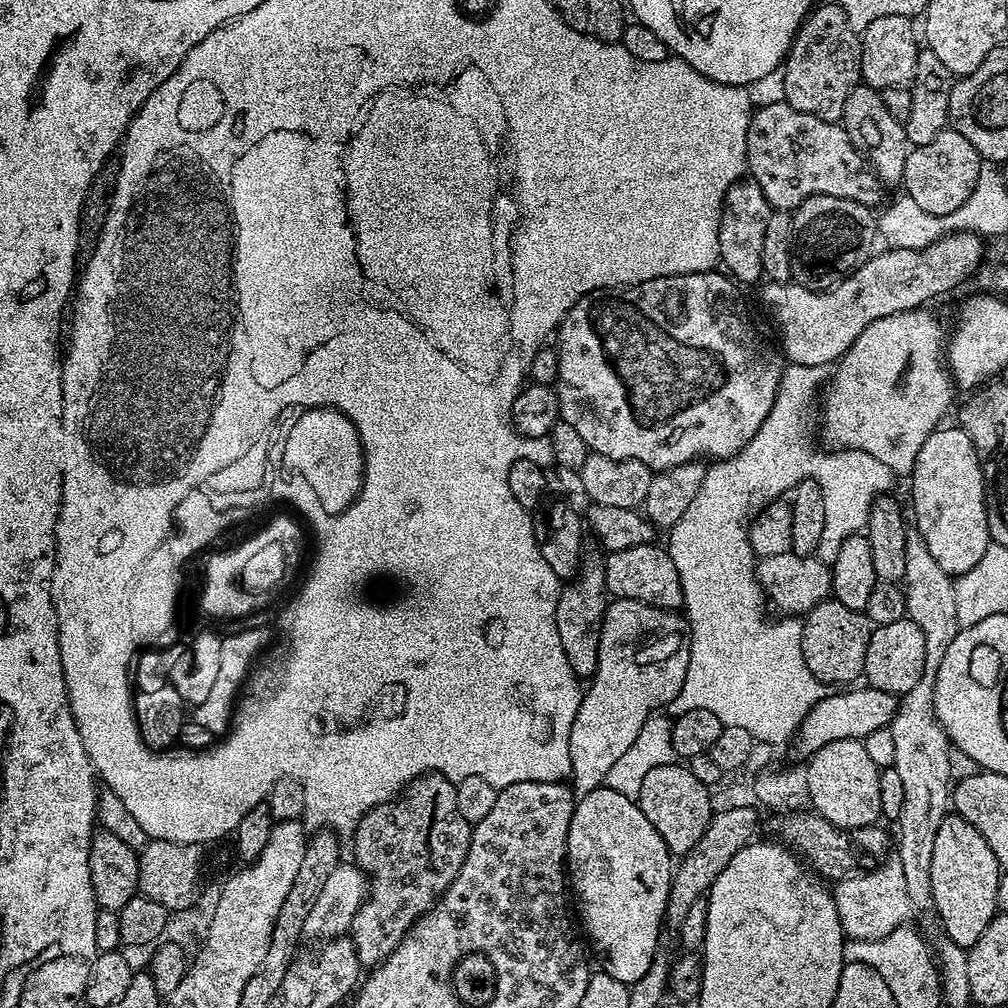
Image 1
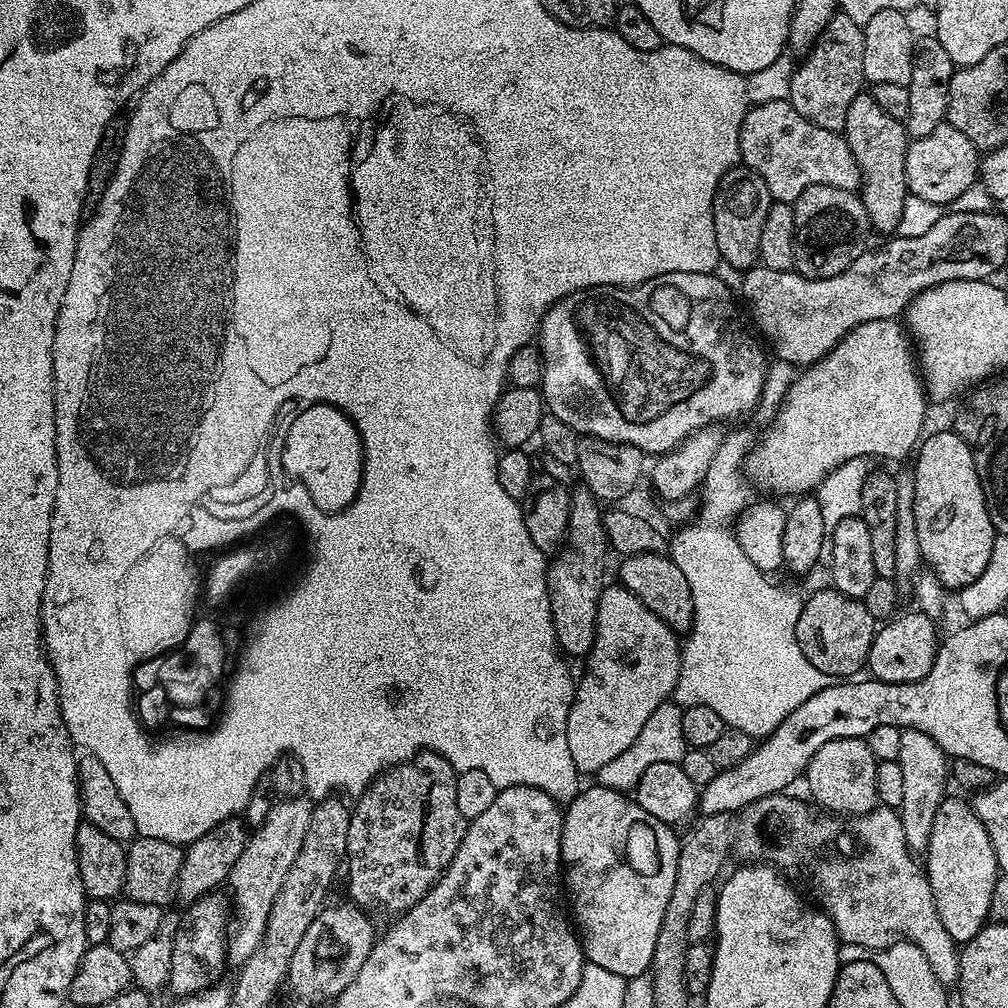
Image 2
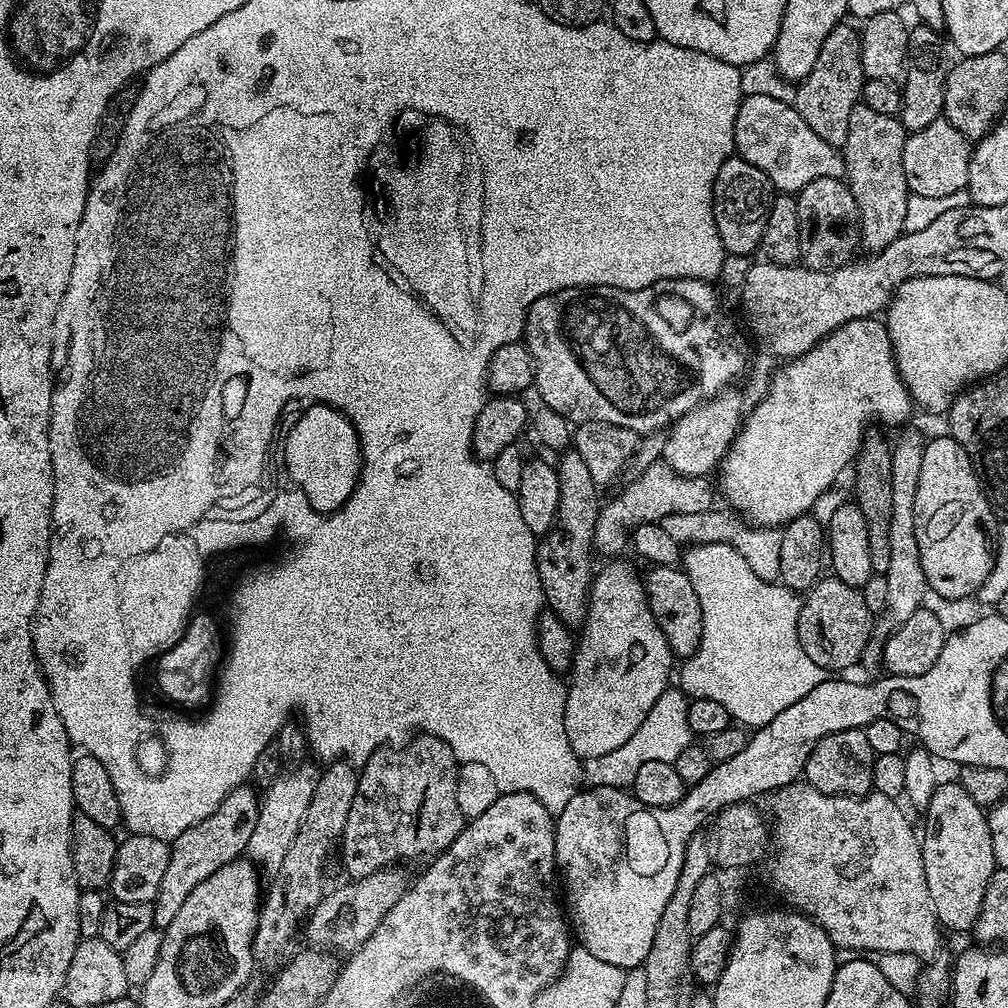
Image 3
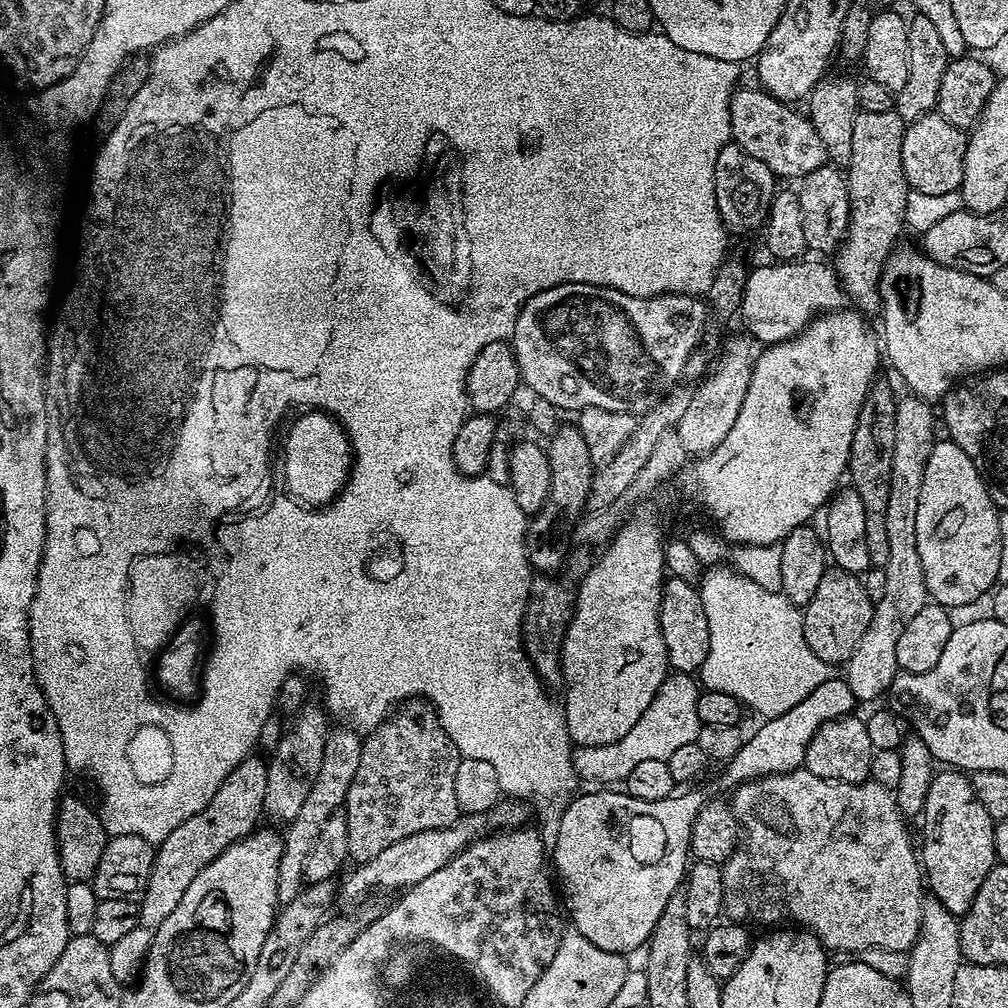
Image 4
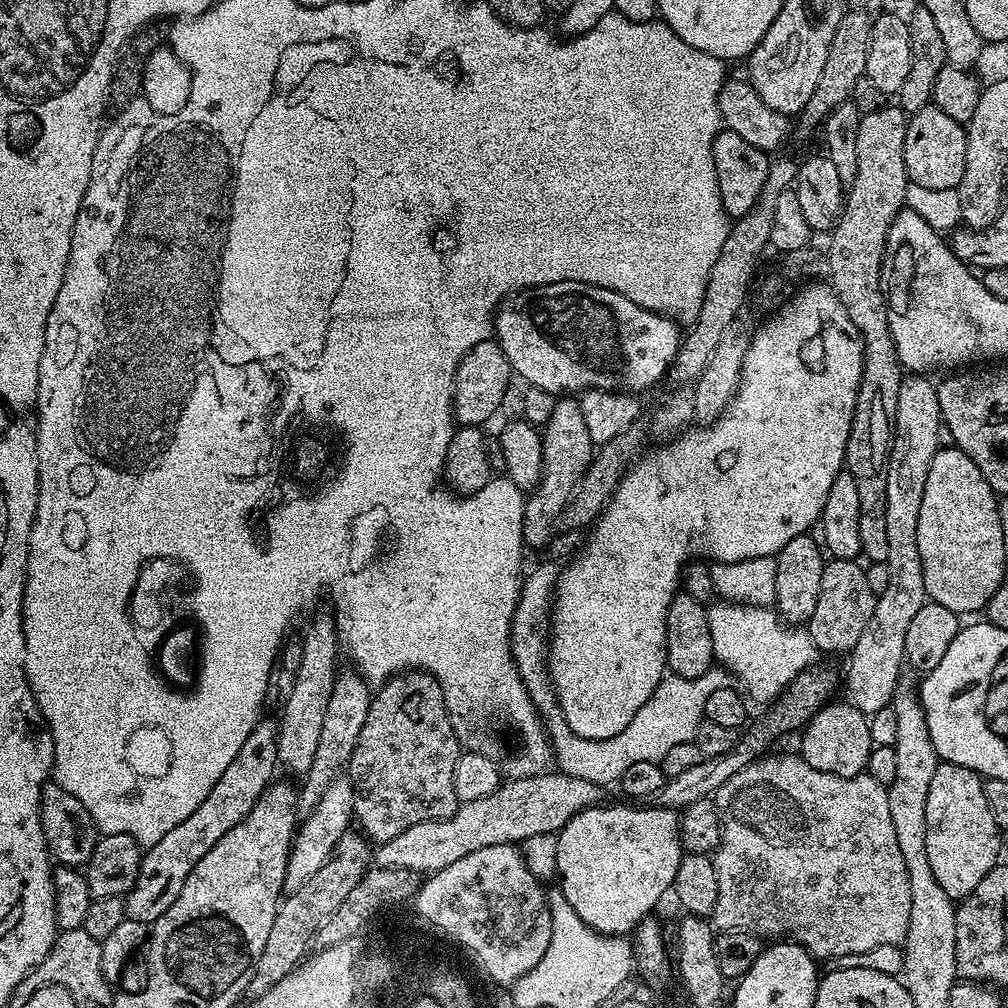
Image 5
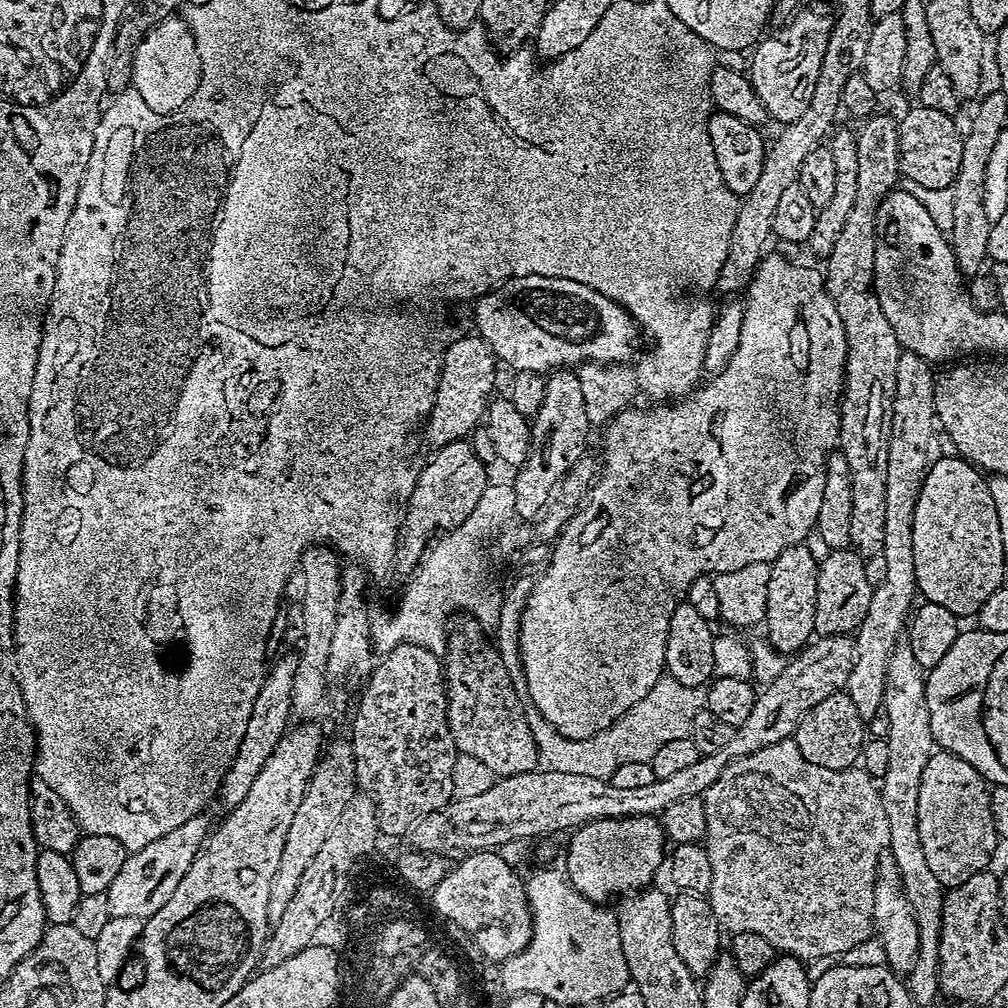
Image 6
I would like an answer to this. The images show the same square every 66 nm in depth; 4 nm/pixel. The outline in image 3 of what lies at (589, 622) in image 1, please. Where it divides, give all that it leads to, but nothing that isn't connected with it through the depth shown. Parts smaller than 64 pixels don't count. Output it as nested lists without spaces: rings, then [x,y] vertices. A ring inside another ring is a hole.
[[[568,450],[559,457],[558,514],[551,532],[536,546],[538,578],[542,582],[544,603],[568,629],[576,630],[588,616],[588,593],[592,590],[592,556],[595,523],[602,505],[601,489],[594,482],[582,454]]]

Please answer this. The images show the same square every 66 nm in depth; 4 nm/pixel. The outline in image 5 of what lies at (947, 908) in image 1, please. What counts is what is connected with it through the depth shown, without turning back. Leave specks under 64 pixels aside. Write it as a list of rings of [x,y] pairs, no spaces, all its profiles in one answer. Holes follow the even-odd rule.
[[[937,763],[930,791],[926,793],[926,858],[930,858],[930,870],[934,870],[938,886],[954,902],[972,893],[978,882],[996,867],[1001,859],[1000,839],[1002,833],[994,822],[994,814],[990,814],[980,773],[966,766]]]

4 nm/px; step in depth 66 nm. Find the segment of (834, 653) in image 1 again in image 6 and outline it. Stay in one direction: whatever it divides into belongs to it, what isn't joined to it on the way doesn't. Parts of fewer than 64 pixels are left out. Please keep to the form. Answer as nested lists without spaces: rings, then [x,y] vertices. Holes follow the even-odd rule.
[[[851,547],[834,548],[827,553],[828,557],[819,561],[818,598],[814,614],[815,635],[846,636],[855,633],[866,610],[870,610],[870,598],[874,585],[866,574],[865,557]]]

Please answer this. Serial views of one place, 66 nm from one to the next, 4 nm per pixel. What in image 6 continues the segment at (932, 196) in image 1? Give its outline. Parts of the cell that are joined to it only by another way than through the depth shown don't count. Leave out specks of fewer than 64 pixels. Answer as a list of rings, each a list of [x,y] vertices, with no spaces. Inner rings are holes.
[[[913,106],[903,117],[899,117],[900,137],[898,146],[900,147],[900,170],[904,180],[918,182],[918,186],[930,186],[930,190],[939,188],[951,188],[956,183],[958,166],[962,166],[962,146],[964,138],[961,129],[956,129],[953,117],[942,110],[930,110]]]

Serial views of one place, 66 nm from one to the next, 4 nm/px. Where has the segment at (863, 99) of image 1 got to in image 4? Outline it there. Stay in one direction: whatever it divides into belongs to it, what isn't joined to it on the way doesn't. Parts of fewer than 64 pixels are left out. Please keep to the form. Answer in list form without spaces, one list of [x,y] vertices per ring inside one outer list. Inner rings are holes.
[[[857,111],[854,118],[854,135],[850,141],[850,162],[846,165],[846,179],[848,182],[848,197],[850,198],[850,218],[848,219],[848,233],[844,241],[834,253],[834,267],[836,277],[840,279],[840,287],[847,299],[852,300],[851,307],[861,313],[879,313],[880,276],[884,273],[884,263],[888,255],[897,247],[896,239],[900,231],[905,231],[904,215],[906,214],[906,198],[909,186],[906,174],[902,170],[902,138],[906,121],[896,111],[891,112],[862,112]]]

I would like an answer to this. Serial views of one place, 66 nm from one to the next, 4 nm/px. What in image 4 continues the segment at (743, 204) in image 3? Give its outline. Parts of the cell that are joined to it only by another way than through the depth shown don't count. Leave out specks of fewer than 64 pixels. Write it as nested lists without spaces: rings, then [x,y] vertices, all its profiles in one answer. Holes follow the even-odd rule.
[[[735,142],[718,150],[718,162],[714,162],[714,198],[718,202],[718,214],[729,233],[752,232],[768,219],[768,207],[778,191],[778,177],[758,162],[758,158],[746,154]]]

